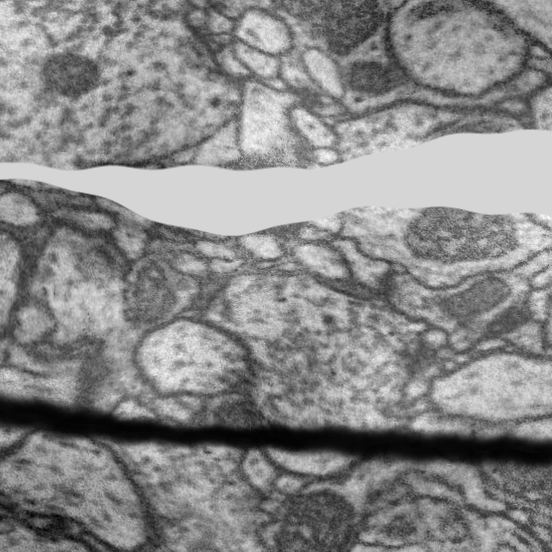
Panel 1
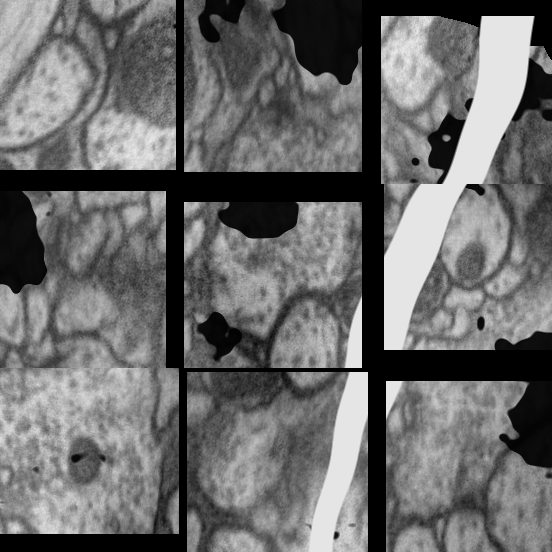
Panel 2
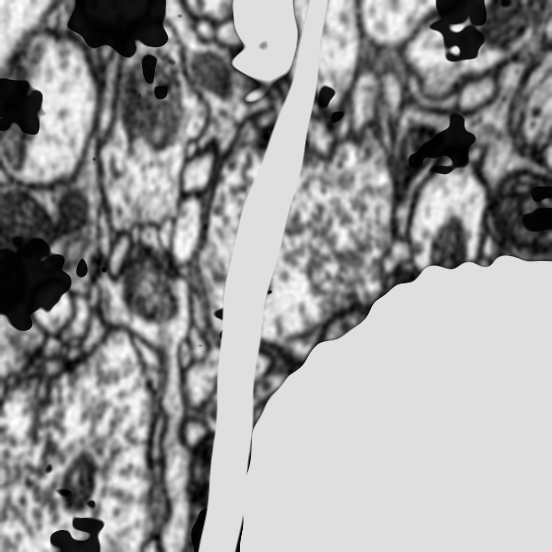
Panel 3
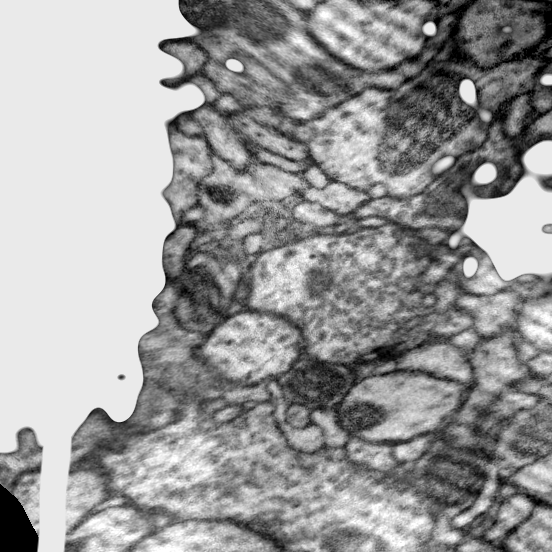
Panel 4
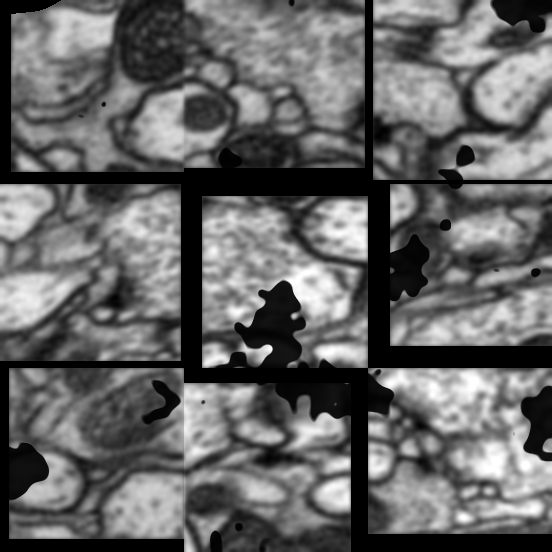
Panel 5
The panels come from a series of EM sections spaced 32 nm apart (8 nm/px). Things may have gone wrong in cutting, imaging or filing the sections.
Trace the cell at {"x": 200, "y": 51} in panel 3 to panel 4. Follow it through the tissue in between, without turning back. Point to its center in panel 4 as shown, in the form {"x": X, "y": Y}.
{"x": 457, "y": 200}

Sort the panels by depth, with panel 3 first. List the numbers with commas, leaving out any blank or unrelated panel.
3, 5, 1, 2, 4

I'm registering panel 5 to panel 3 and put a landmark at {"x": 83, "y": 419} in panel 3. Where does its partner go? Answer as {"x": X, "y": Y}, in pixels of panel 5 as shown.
{"x": 463, "y": 381}

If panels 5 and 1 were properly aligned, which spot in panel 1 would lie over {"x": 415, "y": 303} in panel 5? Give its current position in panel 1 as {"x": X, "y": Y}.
{"x": 177, "y": 235}

